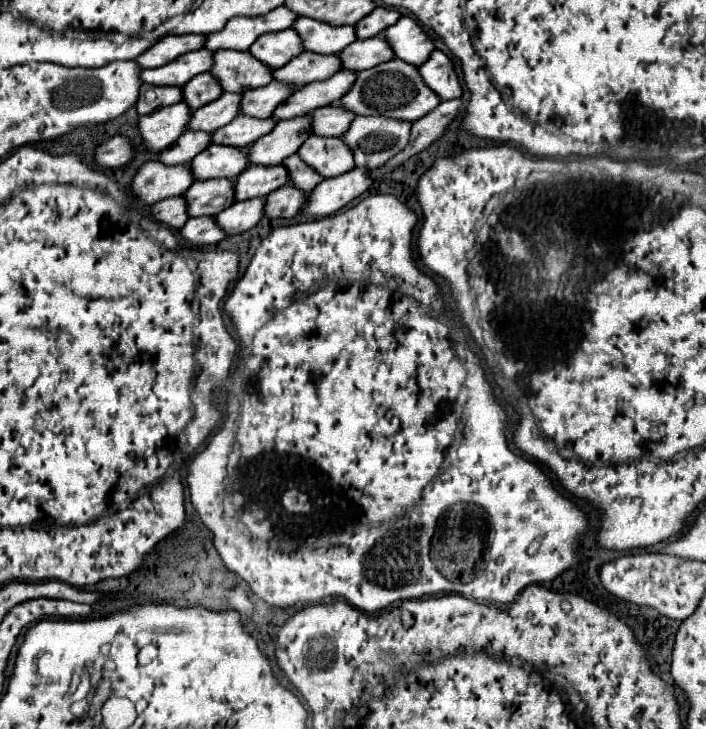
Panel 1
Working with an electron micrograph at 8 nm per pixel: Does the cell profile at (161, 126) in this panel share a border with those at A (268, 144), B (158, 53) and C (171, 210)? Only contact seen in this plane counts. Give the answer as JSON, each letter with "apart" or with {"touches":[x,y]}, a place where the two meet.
{"A":"apart","B":"apart","C":"apart"}

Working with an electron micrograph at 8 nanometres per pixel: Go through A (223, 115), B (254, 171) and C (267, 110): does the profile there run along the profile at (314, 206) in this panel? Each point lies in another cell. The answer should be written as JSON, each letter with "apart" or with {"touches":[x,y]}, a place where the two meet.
{"A":"apart","B":"apart","C":"apart"}

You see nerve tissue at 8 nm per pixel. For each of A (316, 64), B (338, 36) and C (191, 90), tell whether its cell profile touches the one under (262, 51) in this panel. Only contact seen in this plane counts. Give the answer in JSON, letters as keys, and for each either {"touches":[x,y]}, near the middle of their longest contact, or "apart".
{"A":{"touches":[290,60]},"B":{"touches":[300,36]},"C":"apart"}

